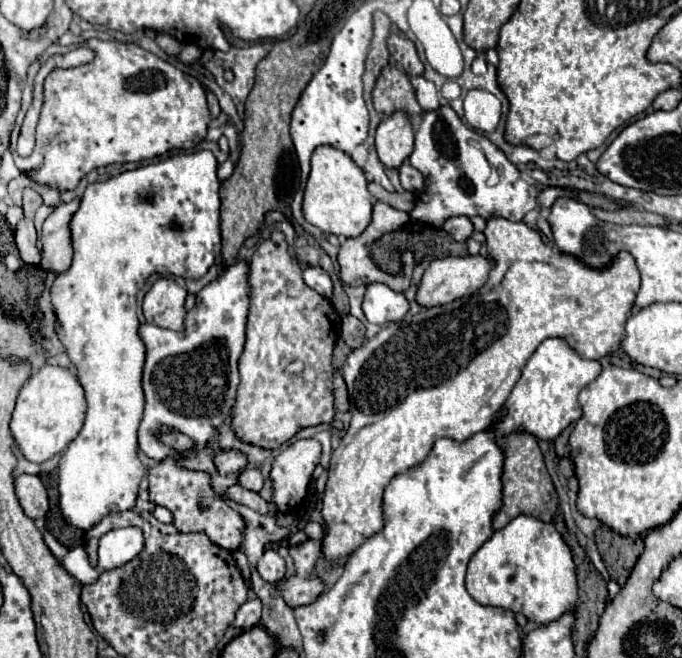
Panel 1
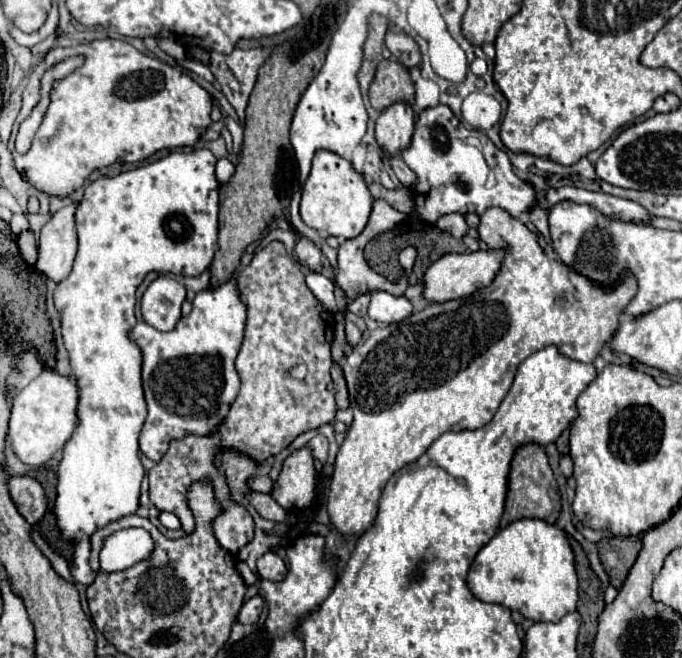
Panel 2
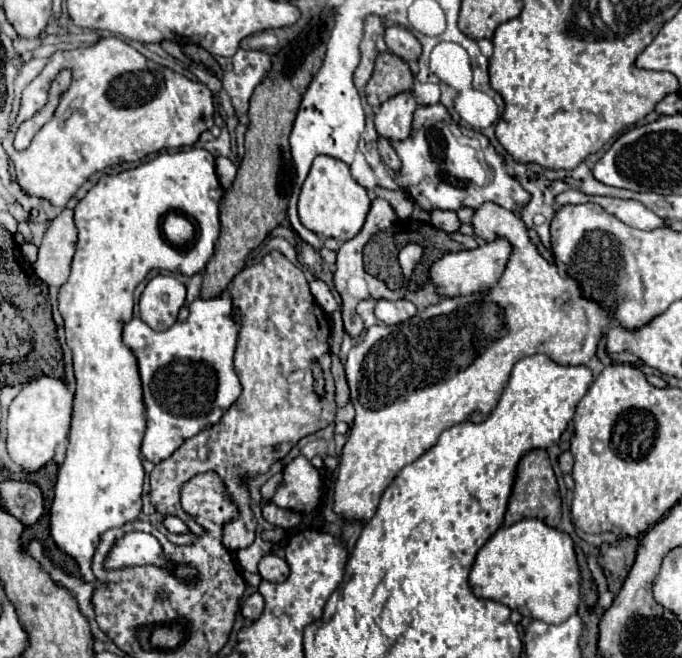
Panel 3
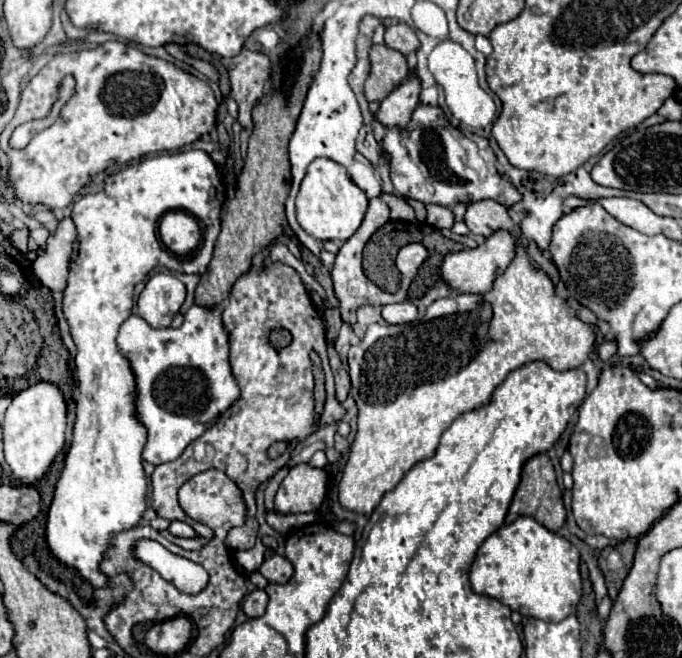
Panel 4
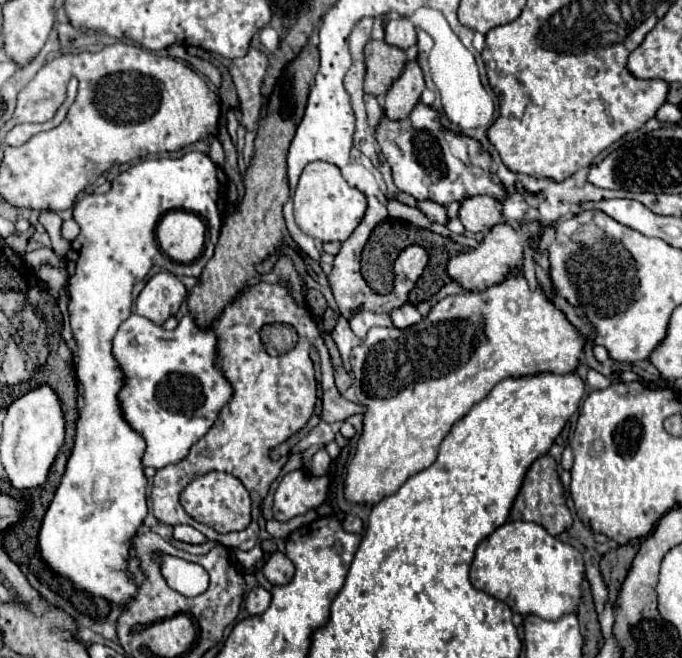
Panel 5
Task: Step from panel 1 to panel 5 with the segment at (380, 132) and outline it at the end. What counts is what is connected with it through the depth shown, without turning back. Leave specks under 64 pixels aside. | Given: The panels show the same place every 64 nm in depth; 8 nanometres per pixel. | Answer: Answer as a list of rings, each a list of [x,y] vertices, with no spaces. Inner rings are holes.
[[[408,62],[402,76],[384,96],[384,116],[388,120],[406,120],[418,104],[424,90],[424,76],[418,62]]]

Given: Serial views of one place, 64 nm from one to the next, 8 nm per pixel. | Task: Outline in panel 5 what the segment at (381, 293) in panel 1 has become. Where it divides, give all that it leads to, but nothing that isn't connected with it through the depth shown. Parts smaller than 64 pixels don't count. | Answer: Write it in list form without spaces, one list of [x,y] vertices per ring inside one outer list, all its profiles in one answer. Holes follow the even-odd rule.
[[[408,302],[404,306],[400,306],[400,308],[394,308],[390,312],[390,318],[392,318],[392,322],[394,322],[396,328],[408,328],[408,326],[412,326],[412,324],[416,324],[416,322],[422,320],[422,316],[416,310],[416,306],[412,306]]]

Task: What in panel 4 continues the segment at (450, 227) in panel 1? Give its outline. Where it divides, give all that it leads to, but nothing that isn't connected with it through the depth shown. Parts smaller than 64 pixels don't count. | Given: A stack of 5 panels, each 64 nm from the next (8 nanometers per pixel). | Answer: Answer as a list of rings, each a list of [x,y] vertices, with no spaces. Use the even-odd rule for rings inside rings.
[[[428,204],[428,224],[432,224],[434,228],[452,228],[454,226],[454,214],[450,208],[444,206],[436,206],[436,204]]]

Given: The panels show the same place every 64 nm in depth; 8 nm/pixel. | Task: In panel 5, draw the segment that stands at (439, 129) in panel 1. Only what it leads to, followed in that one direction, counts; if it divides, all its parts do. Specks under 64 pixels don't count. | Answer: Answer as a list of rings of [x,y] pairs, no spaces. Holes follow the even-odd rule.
[[[416,104],[416,108],[410,112],[410,116],[400,122],[382,118],[380,126],[376,130],[376,140],[380,144],[380,150],[386,158],[386,162],[392,168],[392,178],[394,178],[396,188],[400,192],[414,196],[416,200],[434,200],[434,202],[446,206],[450,202],[460,202],[460,200],[466,200],[468,196],[480,196],[480,194],[488,194],[496,200],[504,200],[504,196],[508,196],[508,192],[504,192],[504,184],[494,182],[492,172],[490,172],[492,158],[482,148],[480,142],[472,140],[472,144],[468,146],[470,164],[476,164],[482,168],[482,172],[478,172],[478,174],[472,172],[460,158],[456,158],[452,154],[450,144],[446,140],[446,130],[440,122],[440,112],[434,110],[432,106]],[[432,168],[440,172],[438,182],[430,180],[428,172]]]

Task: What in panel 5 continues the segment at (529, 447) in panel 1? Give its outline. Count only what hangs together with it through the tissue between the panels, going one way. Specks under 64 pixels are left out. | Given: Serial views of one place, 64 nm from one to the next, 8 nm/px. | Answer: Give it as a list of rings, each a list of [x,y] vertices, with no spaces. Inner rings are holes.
[[[550,454],[540,456],[538,460],[532,462],[532,466],[526,472],[526,478],[522,482],[522,488],[514,500],[514,506],[510,510],[508,520],[530,520],[540,526],[544,526],[552,536],[558,536],[562,530],[566,530],[572,524],[572,514],[566,506],[564,498],[564,488],[560,484],[558,472],[556,472],[556,462]]]

